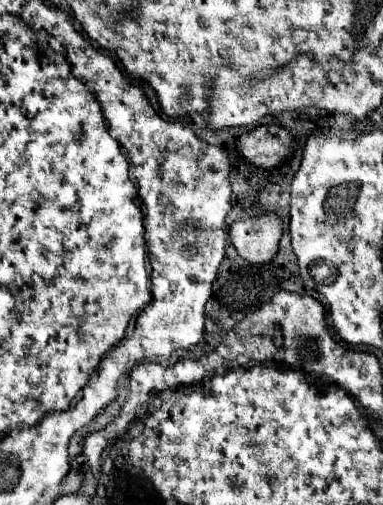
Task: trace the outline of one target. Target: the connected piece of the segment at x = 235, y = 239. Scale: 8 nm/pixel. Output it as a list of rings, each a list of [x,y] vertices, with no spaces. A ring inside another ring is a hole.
[[[260,212],[254,224],[238,220],[230,226],[230,242],[248,262],[270,262],[280,248],[282,220],[272,212]]]

